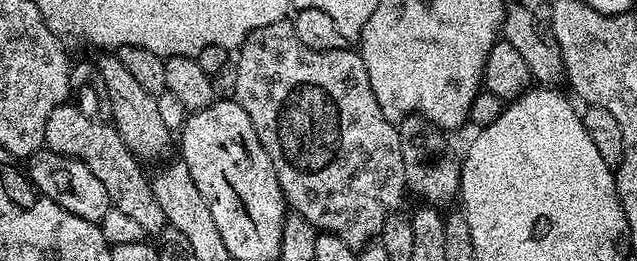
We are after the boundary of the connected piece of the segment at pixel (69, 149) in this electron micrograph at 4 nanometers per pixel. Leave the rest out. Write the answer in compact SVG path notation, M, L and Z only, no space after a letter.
M66 102L55 106L51 110L51 118L47 118L47 130L45 131L44 147L51 152L58 152L64 156L75 158L103 182L104 188L109 195L110 205L123 214L127 214L147 234L160 234L167 227L165 215L155 202L153 185L150 177L145 176L142 161L133 155L133 151L125 145L123 138L119 138L116 128L112 123L104 120L92 120L87 118L77 108L76 103Z

